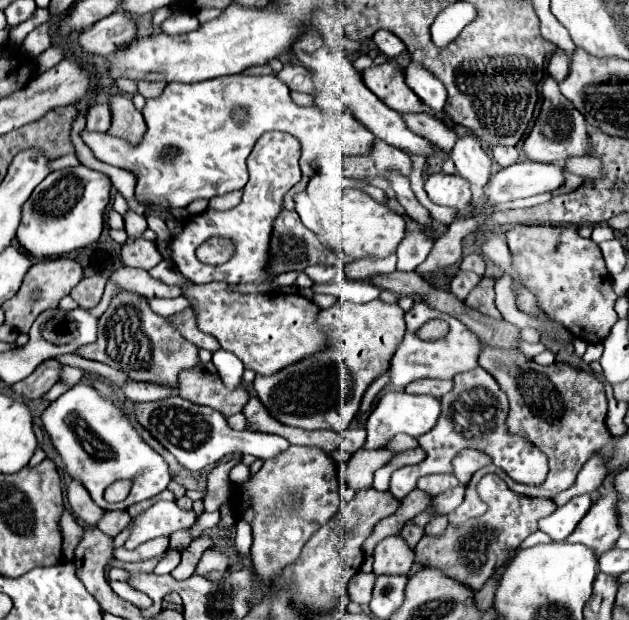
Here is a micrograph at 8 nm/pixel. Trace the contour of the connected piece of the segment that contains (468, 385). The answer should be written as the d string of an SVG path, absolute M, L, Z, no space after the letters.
M474 368L462 374L454 376L454 388L452 392L442 396L442 414L440 414L440 424L428 436L420 436L418 442L426 452L426 460L416 464L416 466L404 466L392 474L390 480L390 492L398 500L406 498L414 488L418 478L428 476L428 474L452 474L452 460L460 450L474 448L480 452L486 452L492 456L494 464L502 468L510 478L522 484L542 484L546 474L548 474L548 464L546 456L528 440L516 438L508 434L506 428L506 414L508 414L508 400L506 394L500 390L498 382L484 370L484 368Z

